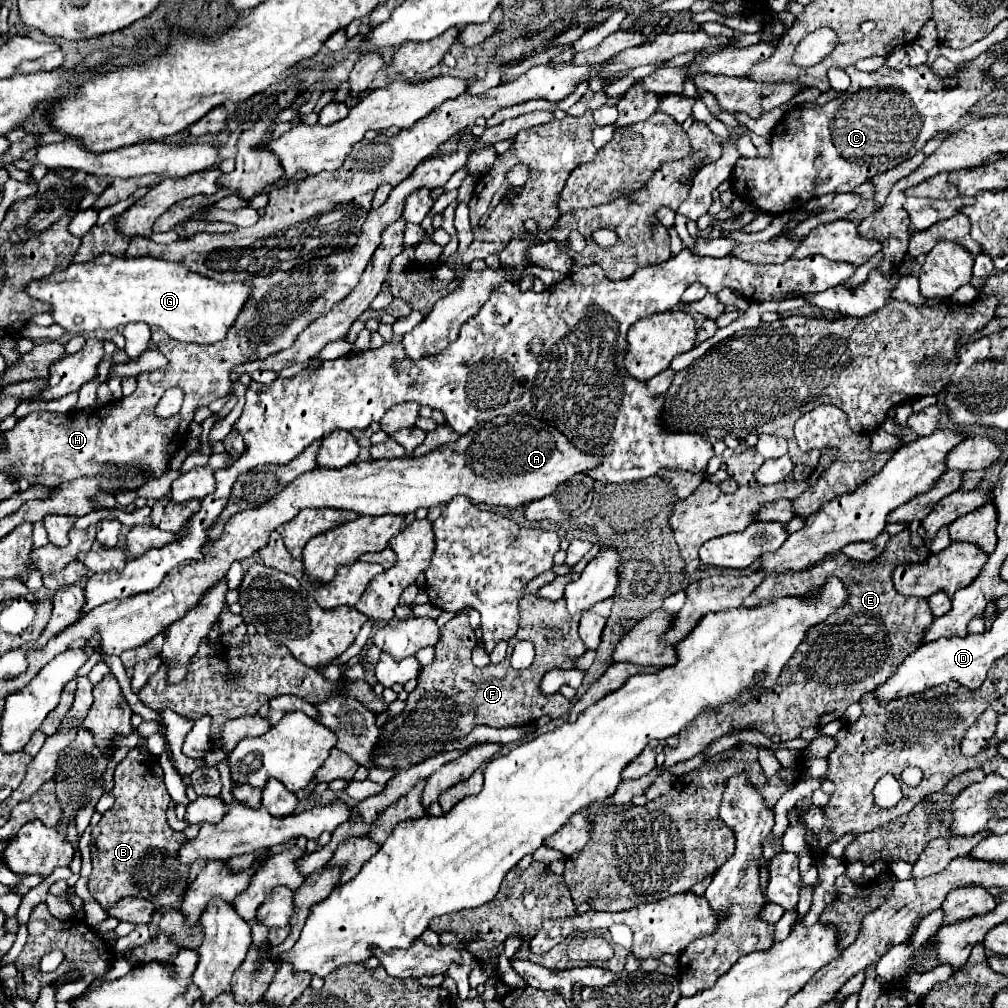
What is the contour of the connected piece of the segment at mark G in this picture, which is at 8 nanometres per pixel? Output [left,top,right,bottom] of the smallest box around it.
[26,254,252,344]

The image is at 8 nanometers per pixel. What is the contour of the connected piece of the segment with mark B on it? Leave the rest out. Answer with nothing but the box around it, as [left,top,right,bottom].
[88,746,190,910]

